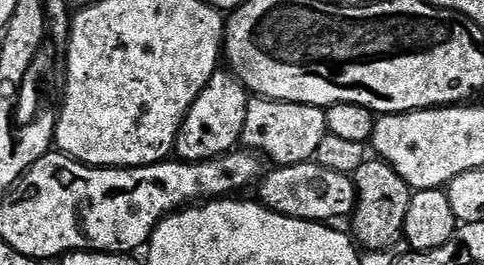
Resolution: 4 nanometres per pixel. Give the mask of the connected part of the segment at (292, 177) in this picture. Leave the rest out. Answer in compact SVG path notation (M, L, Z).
M315 160L299 165L279 165L271 170L261 182L260 201L274 213L319 223L338 223L341 217L349 218L353 214L354 204L358 201L353 176L340 175L340 171L328 171L328 167L320 167Z

